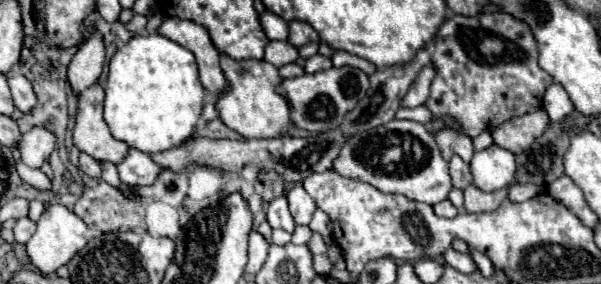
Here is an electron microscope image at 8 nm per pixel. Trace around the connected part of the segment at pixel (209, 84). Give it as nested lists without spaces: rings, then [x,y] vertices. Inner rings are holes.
[[[166,18],[158,26],[156,32],[178,42],[180,46],[188,48],[196,56],[196,64],[200,70],[200,82],[204,88],[208,88],[214,96],[226,90],[226,78],[220,68],[220,52],[214,48],[208,36],[208,30],[204,26],[198,26],[192,20]]]

